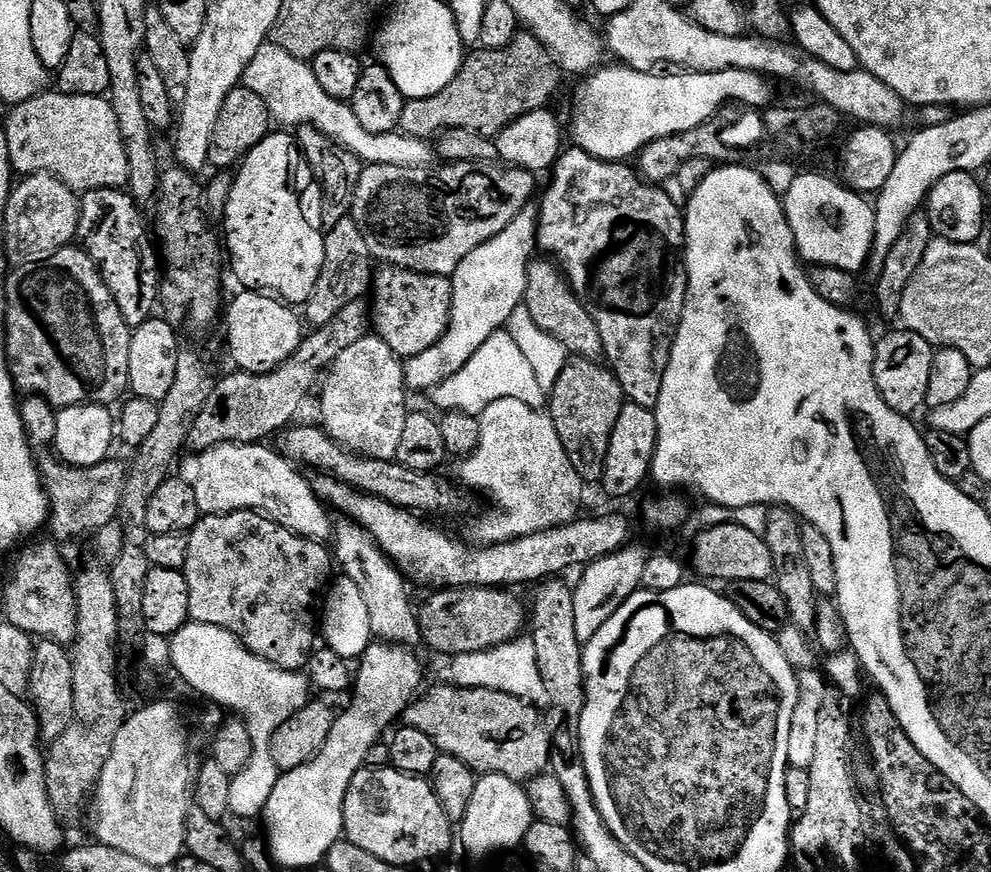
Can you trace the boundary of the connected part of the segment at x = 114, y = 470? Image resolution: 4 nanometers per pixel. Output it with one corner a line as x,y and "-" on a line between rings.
55,455
40,456
40,478
48,493
50,529
57,541
76,540
79,536
94,534
102,526
113,523
120,516
122,494
126,490
129,465
109,458
89,468
75,468
73,464
58,462

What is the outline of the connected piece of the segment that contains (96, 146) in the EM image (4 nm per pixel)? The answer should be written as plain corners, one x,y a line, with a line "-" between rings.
49,90
15,105
9,112
12,113
8,121
2,124
2,131
6,134
13,173
25,177
33,176
35,172
50,172
63,184
69,184
77,194
93,192
99,188
123,189
127,185
130,162
111,99
104,96
71,96
59,90

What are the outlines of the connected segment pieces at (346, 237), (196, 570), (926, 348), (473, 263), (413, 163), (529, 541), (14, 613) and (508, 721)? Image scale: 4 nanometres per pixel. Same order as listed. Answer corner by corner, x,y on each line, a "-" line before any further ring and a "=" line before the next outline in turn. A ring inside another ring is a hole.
351,218
338,222
338,226
324,232
322,274
318,274
314,294
310,294
308,303
303,305
303,315
306,320
308,315
313,329
326,326
326,322
334,322
334,318
338,318
338,314
347,304
361,299
373,284
374,261
370,254
370,246
366,246
366,238
362,230
358,230
358,222
=
240,511
232,513
214,513
201,515
200,521
187,533
188,550
186,552
186,566
182,569
186,584
190,586
190,617
197,624
209,624
230,630
240,639
248,649
262,658
266,658
271,664
276,664
284,672
298,672
308,667
308,659
318,647
318,609
322,604
322,597
333,579
334,556
328,552
323,543
311,540
310,537
299,536
284,528
268,515
259,511
=
907,330
892,332
875,341
874,382
890,410
911,417
912,412
926,405
926,390
930,386
930,366
934,366
934,348
922,338
=
528,203
523,210
506,225
501,232
494,234
478,250
470,250
458,270
450,277
452,281
452,321
446,334
430,350
404,360
404,387
413,393
431,393
433,388
444,384
446,378
454,378
470,358
496,332
507,325
510,314
521,307
526,294
526,274
528,266
537,251
536,225
538,208
-
532,251
534,253
532,253
-
416,391
416,392
415,392
=
266,42
261,46
258,54
254,54
254,62
246,66
242,84
243,87
254,90
254,94
258,94
262,102
266,102
266,110
270,110
277,125
288,130
299,130
305,124
314,126
322,130
322,134
350,150
365,165
427,168
437,163
435,147
427,140
405,136
399,130
370,134
370,130
366,130
366,126
358,122
351,103
330,98
330,94
322,90
318,78
314,78
314,70
309,61
294,58
294,54
286,54
286,50
282,50
277,44
=
316,474
311,477
311,486
314,494
321,503
329,509
337,508
340,514
347,519
355,520
369,534
376,539
379,548
392,559
392,563
404,573
405,577
416,580
429,580
437,589
445,588
503,588
505,586
516,586
512,584
532,584
543,581
545,578
556,578
561,574
568,574
571,568
583,569
589,564
598,562
610,554
619,552
621,548
629,543
632,536
632,524
620,512
608,512
605,516
596,516
593,520
577,518
571,524
563,524
557,528
547,528
541,532
535,532
529,536
523,536
517,540
511,540
505,544
498,544
481,550
471,543
463,544
455,540
448,532
439,532
428,524
423,524
421,517
415,512
409,512
407,508
399,508
382,498
376,498
359,488
352,488
335,476
327,474
=
32,544
16,560
8,581
4,584
4,616
9,624
18,626
18,630
31,634
36,638
52,640
55,644
65,646
75,645
76,642
76,585
74,572
68,569
64,556
60,553
61,545
=
451,682
430,688
408,705
402,720
407,727
422,730
422,734
434,738
434,746
438,746
441,754
462,758
466,766
485,777
505,776
517,782
531,782
536,776
543,776
549,771
552,739
544,725
541,709
539,712
535,703
489,688
458,688

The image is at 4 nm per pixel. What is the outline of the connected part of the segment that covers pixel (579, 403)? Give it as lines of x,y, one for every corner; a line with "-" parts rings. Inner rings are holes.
584,356
569,358
566,366
562,366
562,374
558,374
558,382
554,382
546,411
558,430
558,438
562,438
570,466
578,470
585,485
599,485
604,479
610,434
614,434
614,426
618,423
618,414
622,414
624,403
624,391
611,368

